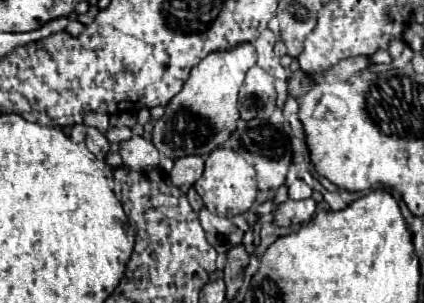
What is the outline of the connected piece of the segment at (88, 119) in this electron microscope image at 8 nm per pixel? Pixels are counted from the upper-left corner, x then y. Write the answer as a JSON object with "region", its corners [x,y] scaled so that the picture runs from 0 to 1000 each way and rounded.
{"region":[[[205,373],[205,380],[196,386],[196,413],[205,413],[205,419],[224,419],[224,426],[233,426],[233,432],[248,432],[248,426],[257,419],[252,386],[238,380],[238,373]]]}

